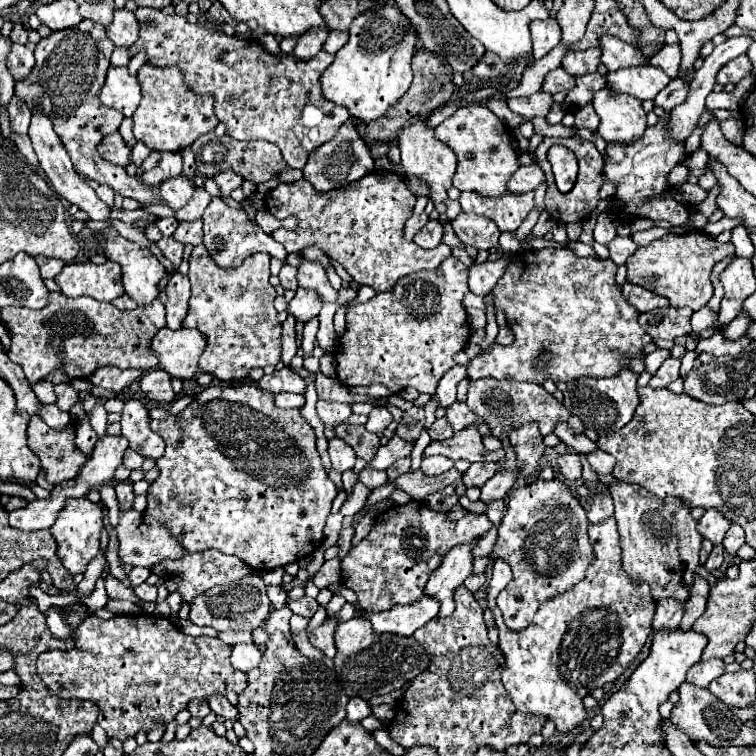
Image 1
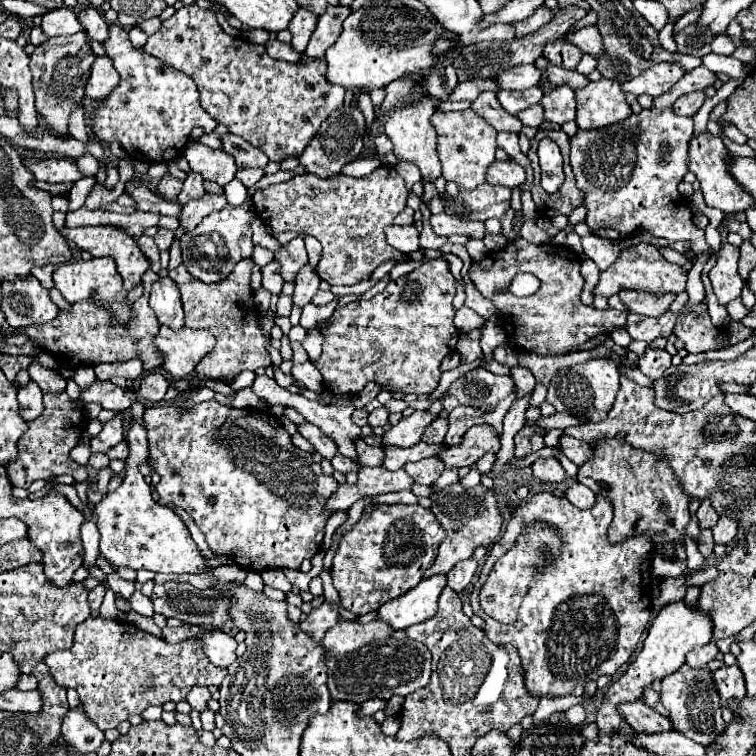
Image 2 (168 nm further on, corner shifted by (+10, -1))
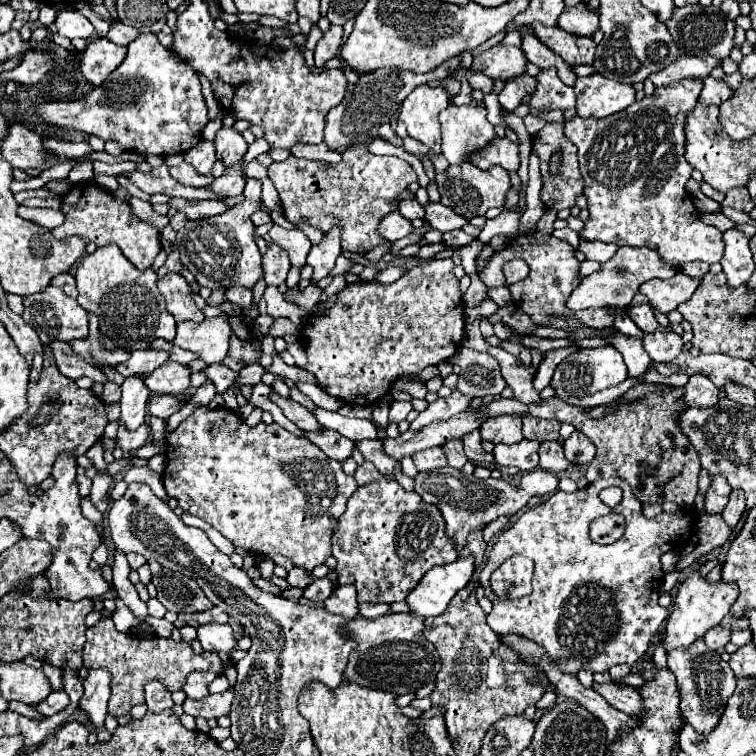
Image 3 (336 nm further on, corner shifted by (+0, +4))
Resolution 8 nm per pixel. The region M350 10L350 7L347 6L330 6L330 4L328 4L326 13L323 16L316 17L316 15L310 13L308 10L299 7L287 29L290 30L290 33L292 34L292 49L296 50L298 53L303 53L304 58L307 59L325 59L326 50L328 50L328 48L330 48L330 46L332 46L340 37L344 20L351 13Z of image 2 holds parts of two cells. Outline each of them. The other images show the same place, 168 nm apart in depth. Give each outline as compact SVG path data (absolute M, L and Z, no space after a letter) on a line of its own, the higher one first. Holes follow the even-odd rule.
M327 5L326 13L319 16L310 41L304 50L304 58L325 59L325 52L338 40L344 20L351 13L350 7Z
M299 7L292 18L288 29L292 34L291 46L298 53L304 53L310 36L314 33L318 17L308 10Z

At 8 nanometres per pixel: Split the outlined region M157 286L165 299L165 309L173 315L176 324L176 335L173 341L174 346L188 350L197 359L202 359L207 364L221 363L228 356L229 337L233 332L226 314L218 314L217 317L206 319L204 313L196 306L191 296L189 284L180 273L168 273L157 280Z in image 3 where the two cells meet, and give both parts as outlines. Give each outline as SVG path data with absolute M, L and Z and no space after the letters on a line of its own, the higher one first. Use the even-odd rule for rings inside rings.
M168 273L157 280L157 286L165 299L165 309L176 322L202 322L204 313L196 306L189 284L180 273Z
M226 314L202 322L177 322L174 346L188 350L207 364L221 363L228 356L229 337L233 332Z

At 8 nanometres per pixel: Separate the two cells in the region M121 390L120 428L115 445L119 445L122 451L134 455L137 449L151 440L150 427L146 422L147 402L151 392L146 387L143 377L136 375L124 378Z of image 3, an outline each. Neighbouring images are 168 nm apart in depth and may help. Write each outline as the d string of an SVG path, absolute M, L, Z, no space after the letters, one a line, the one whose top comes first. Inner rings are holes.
M133 375L124 378L121 390L119 422L128 431L135 431L144 424L148 416L147 402L151 396L150 389L146 387L143 377Z
M146 421L135 431L128 431L128 429L125 429L125 427L120 424L120 428L118 428L117 437L115 439L115 445L119 445L122 451L134 455L137 449L140 449L143 445L149 443L150 440L150 427Z

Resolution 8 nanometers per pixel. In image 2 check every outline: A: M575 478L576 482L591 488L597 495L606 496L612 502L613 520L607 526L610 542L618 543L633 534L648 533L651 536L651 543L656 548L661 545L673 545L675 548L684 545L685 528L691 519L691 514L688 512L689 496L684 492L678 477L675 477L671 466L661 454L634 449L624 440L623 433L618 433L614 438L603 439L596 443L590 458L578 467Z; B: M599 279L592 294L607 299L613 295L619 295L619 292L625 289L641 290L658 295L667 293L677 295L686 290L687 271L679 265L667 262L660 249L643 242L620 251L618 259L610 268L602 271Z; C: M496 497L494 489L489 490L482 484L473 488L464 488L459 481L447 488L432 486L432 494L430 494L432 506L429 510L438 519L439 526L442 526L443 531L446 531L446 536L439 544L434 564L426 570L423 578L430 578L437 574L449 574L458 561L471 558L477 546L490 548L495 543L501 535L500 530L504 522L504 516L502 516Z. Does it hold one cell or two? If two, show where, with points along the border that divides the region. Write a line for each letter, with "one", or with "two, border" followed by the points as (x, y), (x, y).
A: one
B: one
C: one

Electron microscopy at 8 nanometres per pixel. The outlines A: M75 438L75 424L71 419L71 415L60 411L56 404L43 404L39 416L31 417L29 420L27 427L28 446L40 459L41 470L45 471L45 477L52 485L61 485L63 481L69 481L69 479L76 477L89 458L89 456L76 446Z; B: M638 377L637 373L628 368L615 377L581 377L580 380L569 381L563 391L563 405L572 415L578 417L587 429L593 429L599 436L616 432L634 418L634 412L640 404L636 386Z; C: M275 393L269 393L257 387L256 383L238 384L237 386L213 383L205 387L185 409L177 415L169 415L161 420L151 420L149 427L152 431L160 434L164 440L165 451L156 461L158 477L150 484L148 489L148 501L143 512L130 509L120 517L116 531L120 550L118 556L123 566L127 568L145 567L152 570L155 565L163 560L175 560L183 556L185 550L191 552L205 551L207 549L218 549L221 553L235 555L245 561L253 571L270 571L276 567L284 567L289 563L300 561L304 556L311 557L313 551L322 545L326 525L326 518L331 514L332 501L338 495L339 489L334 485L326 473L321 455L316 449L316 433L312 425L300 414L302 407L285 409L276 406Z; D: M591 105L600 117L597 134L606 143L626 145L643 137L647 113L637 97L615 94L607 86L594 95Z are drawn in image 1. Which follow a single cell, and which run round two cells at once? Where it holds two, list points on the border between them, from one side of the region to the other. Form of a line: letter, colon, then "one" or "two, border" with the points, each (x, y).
A: two, border (38, 416), (49, 426), (56, 429), (66, 428), (72, 421)
B: one
C: two, border (142, 512), (150, 514), (157, 519), (185, 549)
D: one

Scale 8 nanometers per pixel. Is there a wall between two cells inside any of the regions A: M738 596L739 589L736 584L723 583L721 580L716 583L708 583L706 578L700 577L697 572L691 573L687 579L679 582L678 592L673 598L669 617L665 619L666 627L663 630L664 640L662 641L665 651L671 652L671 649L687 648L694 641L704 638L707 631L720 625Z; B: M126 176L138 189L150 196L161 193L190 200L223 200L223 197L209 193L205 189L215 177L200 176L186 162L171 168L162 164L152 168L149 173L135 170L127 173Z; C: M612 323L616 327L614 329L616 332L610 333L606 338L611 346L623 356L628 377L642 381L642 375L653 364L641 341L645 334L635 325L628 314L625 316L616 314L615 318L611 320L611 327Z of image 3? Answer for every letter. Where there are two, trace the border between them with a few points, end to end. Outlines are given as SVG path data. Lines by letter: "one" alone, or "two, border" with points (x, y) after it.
A: one
B: two, border (169, 168), (168, 171), (181, 184), (204, 188)
C: two, border (616, 332), (619, 331), (640, 340)

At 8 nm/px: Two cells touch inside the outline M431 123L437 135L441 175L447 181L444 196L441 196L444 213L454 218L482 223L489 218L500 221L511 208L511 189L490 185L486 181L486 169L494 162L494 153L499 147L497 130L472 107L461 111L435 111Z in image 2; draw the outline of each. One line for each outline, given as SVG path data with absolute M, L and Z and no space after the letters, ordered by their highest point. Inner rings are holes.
M472 107L461 111L435 111L431 118L432 126L436 130L438 143L438 159L441 162L441 175L448 182L459 184L463 189L474 189L486 181L486 169L494 162L497 144L497 130L484 118L481 118Z
M484 181L474 189L463 189L459 184L446 182L441 196L444 213L454 218L484 222L489 218L501 220L511 208L511 189L490 185Z

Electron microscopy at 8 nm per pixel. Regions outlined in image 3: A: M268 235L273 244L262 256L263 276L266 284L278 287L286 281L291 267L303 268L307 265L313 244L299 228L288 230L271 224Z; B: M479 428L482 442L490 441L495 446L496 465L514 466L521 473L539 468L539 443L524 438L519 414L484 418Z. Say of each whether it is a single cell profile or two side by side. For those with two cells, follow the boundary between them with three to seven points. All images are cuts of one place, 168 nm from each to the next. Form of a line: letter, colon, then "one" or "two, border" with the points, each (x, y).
A: two, border (273, 244), (277, 244), (288, 255), (291, 266)
B: two, border (524, 439), (522, 438), (517, 442), (509, 444), (498, 443), (495, 446)

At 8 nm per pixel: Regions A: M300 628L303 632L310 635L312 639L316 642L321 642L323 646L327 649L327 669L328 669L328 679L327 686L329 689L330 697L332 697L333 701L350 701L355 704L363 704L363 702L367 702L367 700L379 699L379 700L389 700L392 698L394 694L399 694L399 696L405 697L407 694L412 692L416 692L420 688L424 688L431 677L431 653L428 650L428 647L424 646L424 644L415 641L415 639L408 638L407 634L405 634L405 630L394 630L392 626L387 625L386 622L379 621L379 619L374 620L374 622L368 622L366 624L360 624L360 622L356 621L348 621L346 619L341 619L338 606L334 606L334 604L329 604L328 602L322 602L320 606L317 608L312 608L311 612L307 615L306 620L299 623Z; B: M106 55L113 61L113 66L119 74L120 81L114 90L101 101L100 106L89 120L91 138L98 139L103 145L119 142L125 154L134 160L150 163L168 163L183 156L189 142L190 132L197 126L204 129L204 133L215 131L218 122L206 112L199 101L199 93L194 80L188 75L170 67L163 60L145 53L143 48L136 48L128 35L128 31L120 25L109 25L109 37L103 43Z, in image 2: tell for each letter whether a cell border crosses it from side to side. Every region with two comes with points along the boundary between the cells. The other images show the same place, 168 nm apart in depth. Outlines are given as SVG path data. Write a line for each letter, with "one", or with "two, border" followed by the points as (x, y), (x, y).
A: two, border (341, 619), (323, 635), (321, 643)
B: one

